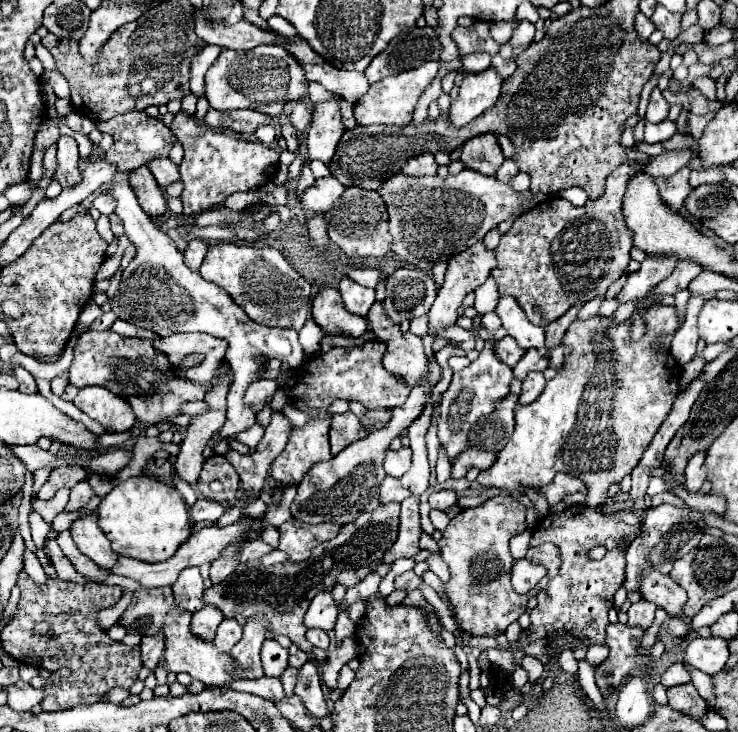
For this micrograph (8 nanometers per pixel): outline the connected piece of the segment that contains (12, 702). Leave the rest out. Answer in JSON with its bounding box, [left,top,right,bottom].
[6,680,44,712]

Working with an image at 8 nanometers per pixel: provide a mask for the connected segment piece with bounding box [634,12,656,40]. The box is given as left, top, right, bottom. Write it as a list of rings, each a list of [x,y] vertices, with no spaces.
[[[642,12],[636,16],[636,32],[638,32],[638,36],[640,36],[640,40],[648,40],[648,36],[656,30],[654,28],[654,24],[652,24],[652,20],[650,18],[646,18]]]

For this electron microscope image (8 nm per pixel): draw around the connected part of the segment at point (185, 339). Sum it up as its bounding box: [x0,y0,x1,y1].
[154,334,226,384]

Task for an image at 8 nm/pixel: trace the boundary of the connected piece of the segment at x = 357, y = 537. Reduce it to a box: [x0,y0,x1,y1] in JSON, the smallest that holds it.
[204,504,400,652]

